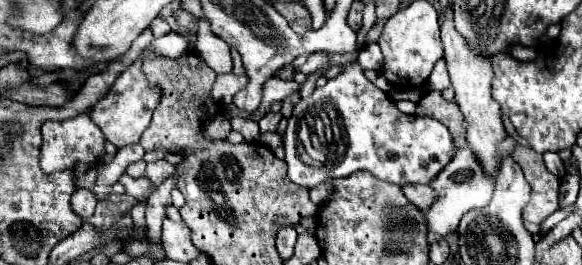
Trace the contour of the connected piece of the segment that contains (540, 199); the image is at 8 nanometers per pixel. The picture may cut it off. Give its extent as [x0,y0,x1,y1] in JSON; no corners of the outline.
[514,145,560,223]

